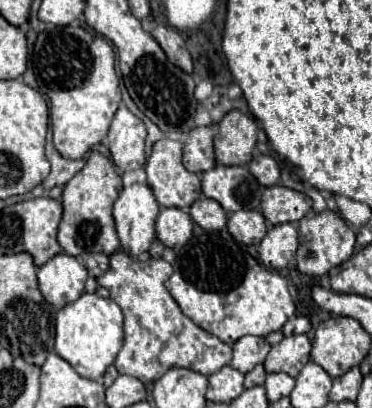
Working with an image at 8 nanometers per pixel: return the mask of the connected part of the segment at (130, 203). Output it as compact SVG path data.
M132 184L124 188L114 204L116 232L122 250L130 256L148 252L152 240L156 238L154 222L160 212L154 192L148 184Z

